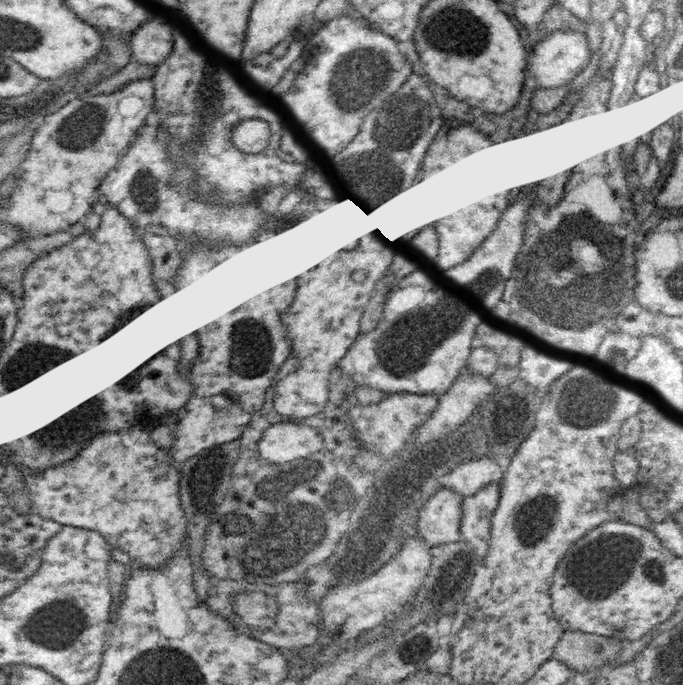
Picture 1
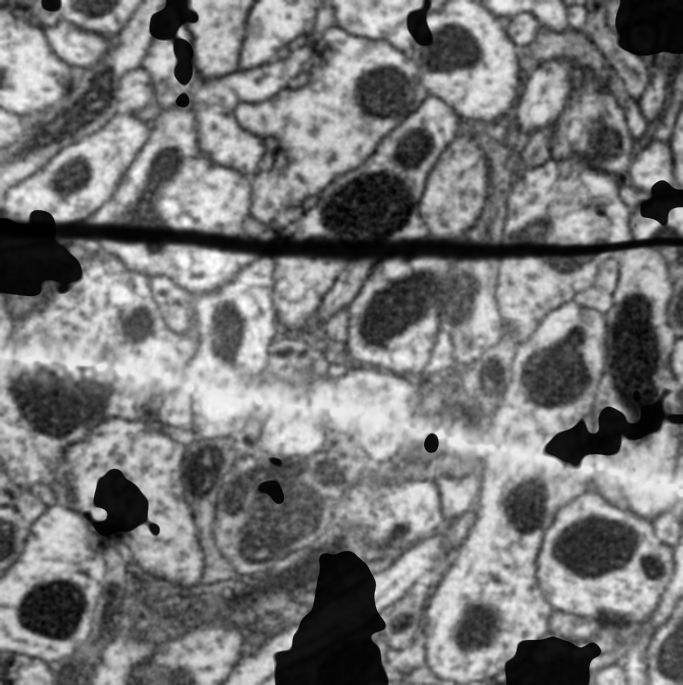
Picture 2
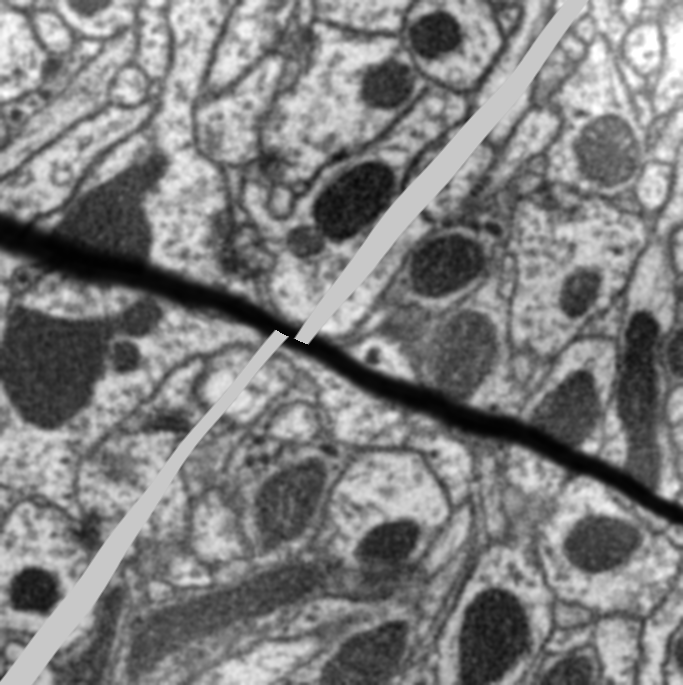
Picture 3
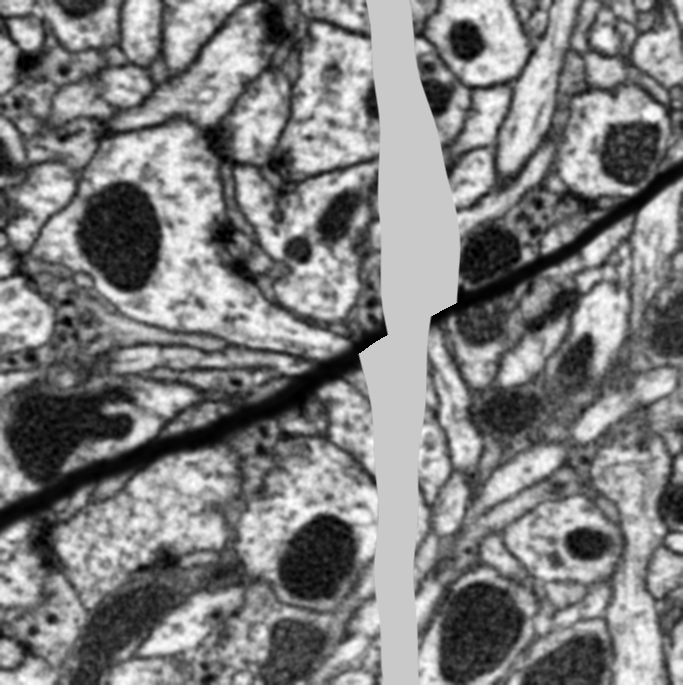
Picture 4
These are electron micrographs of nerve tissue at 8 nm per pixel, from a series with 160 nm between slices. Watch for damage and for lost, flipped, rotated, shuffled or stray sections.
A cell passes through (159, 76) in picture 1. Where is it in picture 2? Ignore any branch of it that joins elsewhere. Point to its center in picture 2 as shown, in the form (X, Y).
(170, 60)

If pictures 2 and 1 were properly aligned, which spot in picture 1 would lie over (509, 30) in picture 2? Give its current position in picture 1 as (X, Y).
(504, 12)

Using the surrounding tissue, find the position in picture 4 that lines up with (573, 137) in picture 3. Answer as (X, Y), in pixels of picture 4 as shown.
(599, 136)

